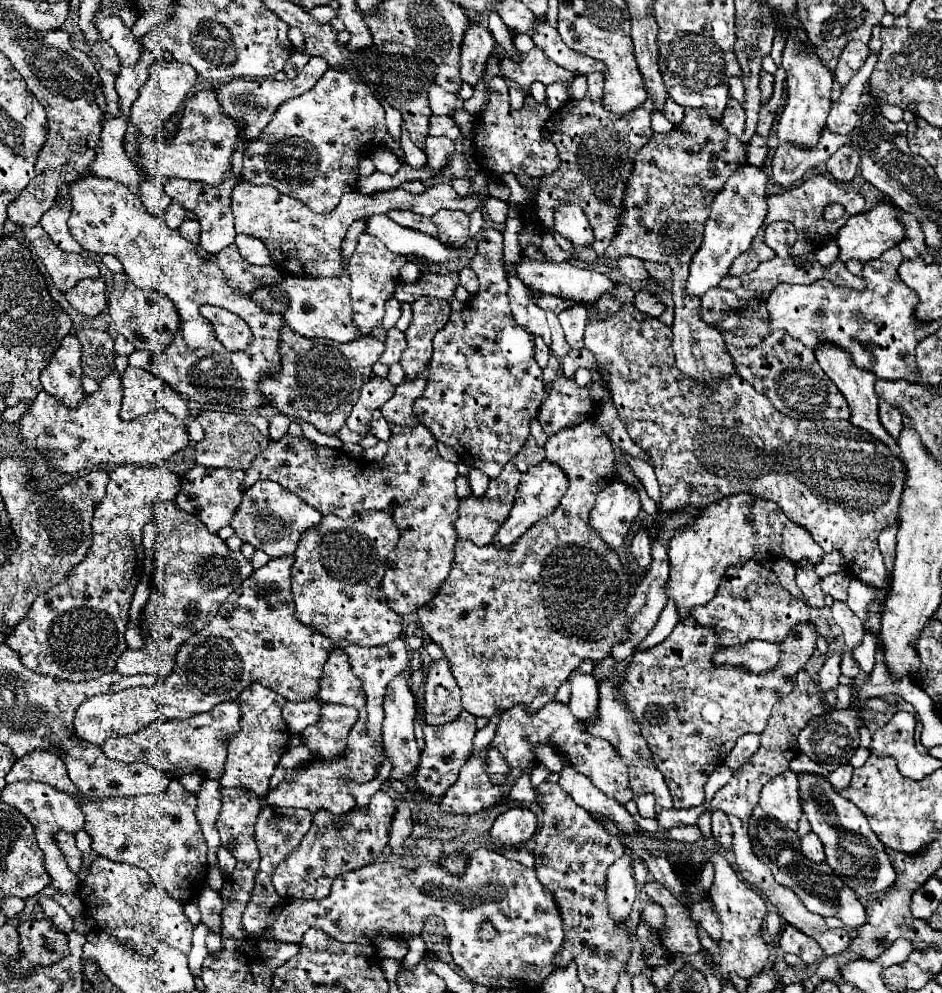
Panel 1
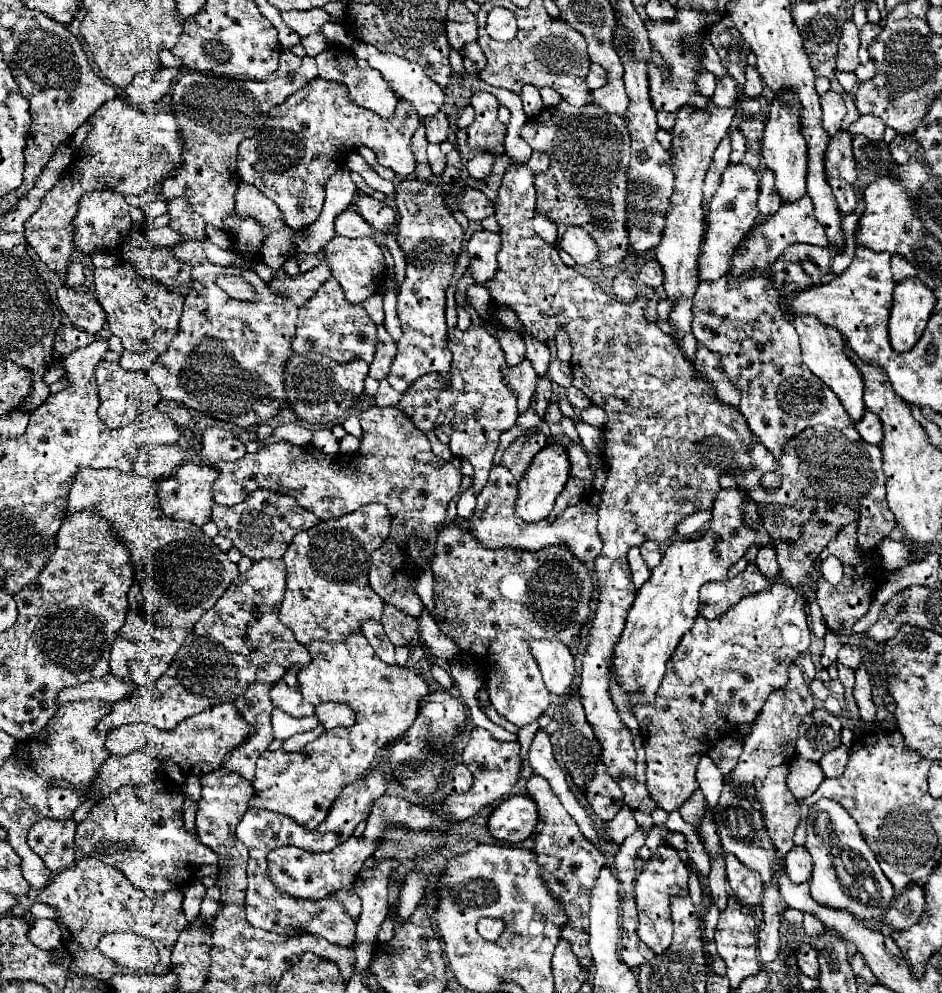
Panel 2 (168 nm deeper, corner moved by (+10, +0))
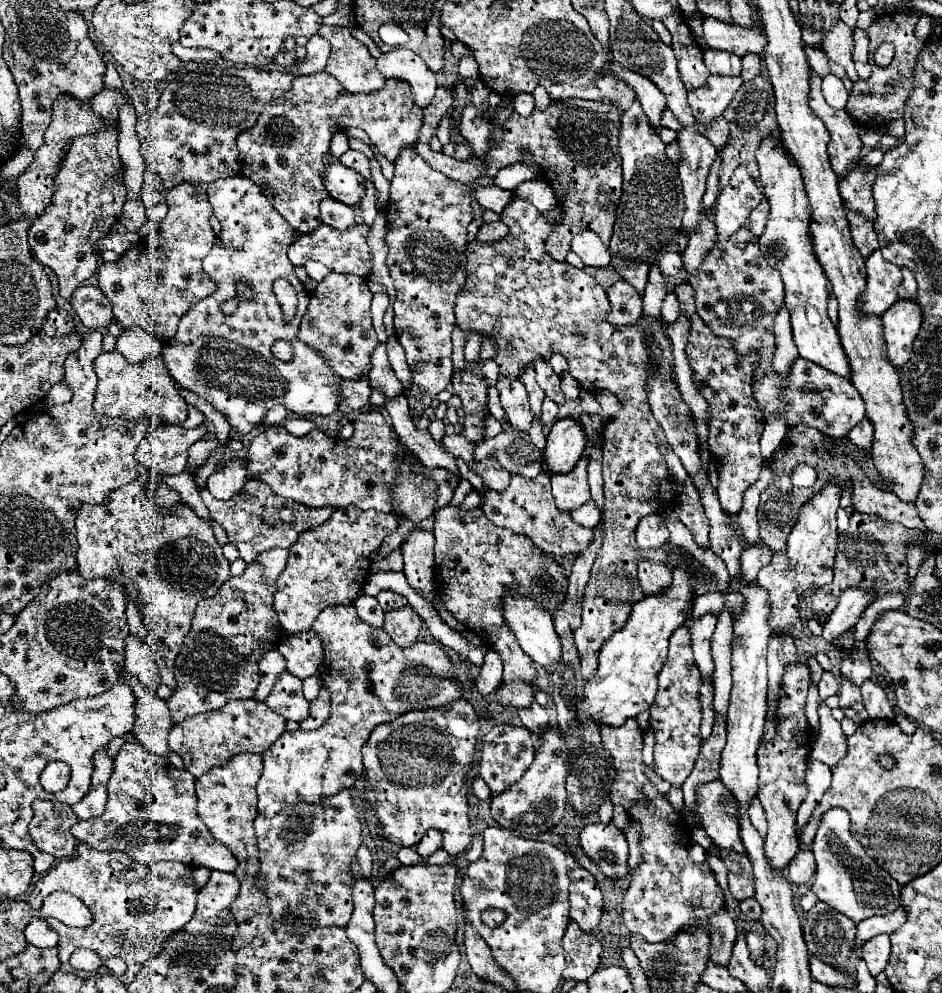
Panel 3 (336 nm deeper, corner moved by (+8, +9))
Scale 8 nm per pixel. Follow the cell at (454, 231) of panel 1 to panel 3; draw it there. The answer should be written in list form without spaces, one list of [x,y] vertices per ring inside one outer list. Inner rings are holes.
[[[415,145],[403,147],[395,159],[395,177],[385,207],[387,217],[387,267],[397,289],[395,335],[405,349],[411,371],[411,385],[405,389],[409,415],[417,429],[427,429],[425,409],[447,387],[453,377],[451,333],[455,327],[455,299],[465,287],[465,245],[467,225],[473,221],[471,193],[467,185],[447,179],[433,171],[415,151]]]

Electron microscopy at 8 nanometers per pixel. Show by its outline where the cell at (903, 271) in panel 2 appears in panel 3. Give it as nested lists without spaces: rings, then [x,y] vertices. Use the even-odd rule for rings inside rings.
[[[901,269],[903,271],[903,283],[899,287],[899,299],[915,299],[915,293],[917,293],[917,283],[915,283],[915,277],[911,275],[911,271],[907,269]]]

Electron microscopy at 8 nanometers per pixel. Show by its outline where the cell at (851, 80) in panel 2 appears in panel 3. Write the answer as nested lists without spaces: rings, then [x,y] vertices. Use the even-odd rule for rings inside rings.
[[[839,21],[821,39],[821,47],[831,61],[845,67],[851,81],[857,81],[857,71],[855,71],[855,65],[853,65],[853,59],[851,59],[851,53],[853,53],[853,29],[851,27],[845,27],[845,23]]]

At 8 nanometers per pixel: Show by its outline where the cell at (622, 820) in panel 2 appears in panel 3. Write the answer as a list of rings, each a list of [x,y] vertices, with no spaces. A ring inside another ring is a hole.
[[[613,823],[587,825],[579,835],[579,847],[605,877],[617,881],[629,873],[627,839]]]

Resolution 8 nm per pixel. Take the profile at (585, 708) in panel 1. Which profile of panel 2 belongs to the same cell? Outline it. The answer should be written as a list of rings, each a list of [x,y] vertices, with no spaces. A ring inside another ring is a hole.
[[[535,640],[531,646],[549,692],[557,696],[567,696],[571,692],[573,680],[577,678],[575,660],[569,648],[565,644],[549,640]]]

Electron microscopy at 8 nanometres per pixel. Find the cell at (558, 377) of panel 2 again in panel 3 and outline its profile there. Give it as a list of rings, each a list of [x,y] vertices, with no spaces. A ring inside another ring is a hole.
[[[569,373],[561,379],[561,389],[563,389],[563,393],[565,393],[567,399],[577,399],[579,391],[581,391],[581,387],[575,383],[575,379],[571,379]]]

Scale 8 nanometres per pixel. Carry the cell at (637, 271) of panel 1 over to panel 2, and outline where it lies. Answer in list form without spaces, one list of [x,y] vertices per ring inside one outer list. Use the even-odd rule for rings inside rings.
[[[619,274],[613,280],[613,292],[617,294],[617,298],[621,302],[631,302],[637,296],[637,284],[633,278],[629,278],[627,274]]]

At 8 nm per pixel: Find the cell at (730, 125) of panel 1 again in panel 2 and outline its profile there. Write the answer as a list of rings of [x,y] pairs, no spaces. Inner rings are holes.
[[[729,76],[717,78],[717,88],[715,88],[711,102],[721,108],[731,108],[735,104],[735,98],[737,98],[737,84],[733,84]]]

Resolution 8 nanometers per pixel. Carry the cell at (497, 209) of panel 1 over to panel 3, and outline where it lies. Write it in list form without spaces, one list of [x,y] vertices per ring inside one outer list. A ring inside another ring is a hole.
[[[491,185],[491,187],[479,187],[477,191],[475,191],[475,199],[477,199],[477,203],[481,205],[481,207],[485,207],[485,209],[491,209],[491,211],[495,211],[495,213],[501,213],[511,201],[513,195],[509,193],[509,191],[503,191],[503,189],[499,189],[499,187],[495,187],[495,185]]]

